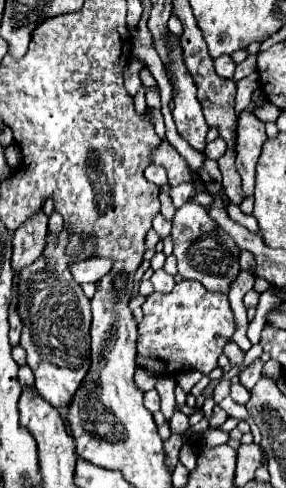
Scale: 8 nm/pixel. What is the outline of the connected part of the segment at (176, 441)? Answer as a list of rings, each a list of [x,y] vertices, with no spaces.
[[[172,434],[171,437],[164,442],[164,452],[166,453],[166,465],[173,472],[178,462],[178,456],[183,446],[183,438],[178,434]]]

